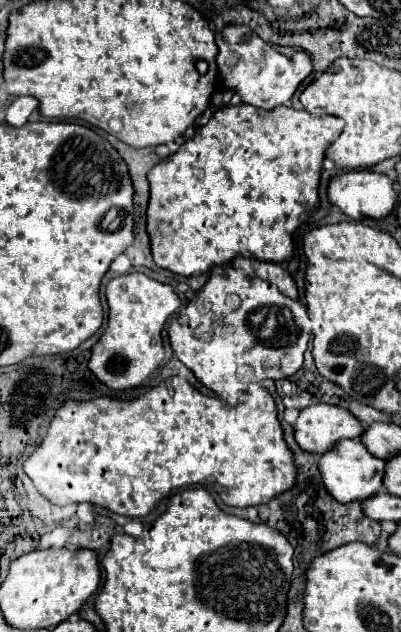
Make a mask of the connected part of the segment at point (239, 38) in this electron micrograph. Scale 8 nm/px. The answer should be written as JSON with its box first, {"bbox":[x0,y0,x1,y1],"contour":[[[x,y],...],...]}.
{"bbox":[216,24,312,110],"contour":[[[228,24],[220,32],[216,32],[216,66],[222,78],[222,84],[230,90],[234,90],[242,102],[272,110],[282,104],[290,104],[290,98],[298,90],[300,82],[310,76],[312,64],[310,56],[304,52],[296,52],[294,58],[286,58],[280,52],[276,52],[270,44],[266,44],[256,32],[252,32],[248,26],[236,26]]]}

